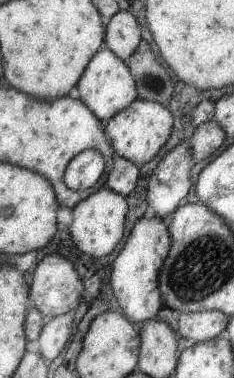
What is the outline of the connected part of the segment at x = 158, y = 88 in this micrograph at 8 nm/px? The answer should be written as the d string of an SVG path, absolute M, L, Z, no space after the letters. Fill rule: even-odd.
M142 40L124 60L136 86L136 98L167 106L173 93L172 79L157 61L151 47Z

